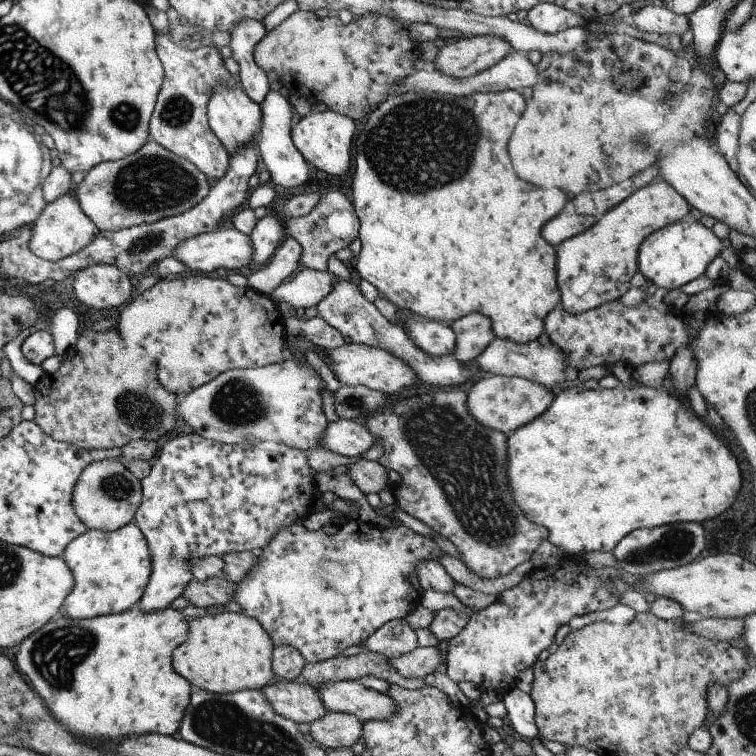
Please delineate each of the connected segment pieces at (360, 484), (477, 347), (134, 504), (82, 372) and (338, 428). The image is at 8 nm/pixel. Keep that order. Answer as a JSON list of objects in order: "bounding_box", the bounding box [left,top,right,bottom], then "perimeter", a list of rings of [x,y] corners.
[{"bounding_box":[347,459,391,495],"perimeter":[[[358,459],[352,464],[351,469],[347,468],[347,475],[352,477],[356,486],[366,495],[370,492],[387,494],[391,484],[388,482],[388,470],[378,461]]]},{"bounding_box":[450,313,498,364],"perimeter":[[[482,313],[466,315],[450,326],[457,336],[455,352],[464,364],[476,359],[494,339],[498,339],[491,327],[491,320]]]},{"bounding_box":[72,459,143,531],"perimeter":[[[109,459],[94,461],[92,464],[89,464],[79,476],[78,482],[74,487],[74,492],[72,493],[75,513],[86,525],[86,528],[103,531],[115,531],[132,522],[142,497],[143,490],[141,487],[141,480],[138,480],[138,478],[128,470],[125,462],[122,460],[117,461]]]},{"bounding_box":[33,328,181,450],"perimeter":[[[116,328],[107,331],[85,329],[77,336],[76,344],[70,346],[61,366],[52,374],[45,374],[33,385],[35,390],[35,421],[52,439],[73,444],[84,450],[92,448],[118,448],[133,440],[156,441],[166,436],[179,419],[177,404],[181,396],[167,391],[159,383],[159,376],[154,364],[144,362],[132,366],[122,358],[122,350],[126,350],[126,342]]]},{"bounding_box":[323,419,375,458],"perimeter":[[[342,419],[331,423],[323,436],[323,448],[344,456],[361,458],[375,445],[375,436],[362,420]]]}]

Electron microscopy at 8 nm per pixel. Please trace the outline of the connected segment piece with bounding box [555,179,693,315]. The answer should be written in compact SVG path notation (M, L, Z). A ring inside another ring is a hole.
M657 179L603 214L592 228L559 244L555 249L561 307L571 315L581 315L603 304L620 301L639 270L637 258L644 239L666 225L690 218L692 207L664 179Z

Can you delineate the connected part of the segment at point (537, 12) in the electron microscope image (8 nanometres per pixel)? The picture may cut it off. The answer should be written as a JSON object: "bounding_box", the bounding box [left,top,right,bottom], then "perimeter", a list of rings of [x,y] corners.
{"bounding_box":[526,3,590,35],"perimeter":[[[538,3],[533,6],[528,11],[526,22],[537,31],[551,35],[572,27],[584,28],[590,23],[579,14],[567,11],[554,3]]]}

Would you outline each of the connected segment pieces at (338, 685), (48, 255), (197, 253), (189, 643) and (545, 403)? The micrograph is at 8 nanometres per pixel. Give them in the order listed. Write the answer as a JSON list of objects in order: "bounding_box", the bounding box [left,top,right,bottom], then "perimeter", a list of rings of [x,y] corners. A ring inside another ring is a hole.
[{"bounding_box":[318,680,397,722],"perimeter":[[[359,680],[325,683],[318,690],[330,713],[348,713],[365,722],[389,719],[397,712],[388,693],[366,688]]]},{"bounding_box":[30,192,101,262],"perimeter":[[[74,192],[66,193],[48,203],[33,223],[30,250],[45,261],[56,262],[79,253],[101,232],[82,210]]]},{"bounding_box":[174,228,253,272],"perimeter":[[[222,228],[211,233],[204,233],[181,243],[174,251],[175,259],[191,268],[192,272],[212,272],[218,268],[240,270],[253,262],[253,244],[250,235],[240,232],[237,228]]]},{"bounding_box":[172,608,276,695],"perimeter":[[[223,608],[202,613],[202,616],[192,615],[189,622],[189,636],[182,645],[174,649],[172,666],[174,670],[190,684],[202,690],[225,695],[245,690],[260,690],[276,680],[272,668],[272,657],[275,646],[271,636],[262,628],[258,620],[244,613],[234,613]]]},{"bounding_box":[467,374,556,435],"perimeter":[[[490,374],[478,380],[467,392],[467,409],[471,412],[470,416],[486,428],[510,435],[546,412],[555,401],[556,393],[550,387],[524,377]]]}]

